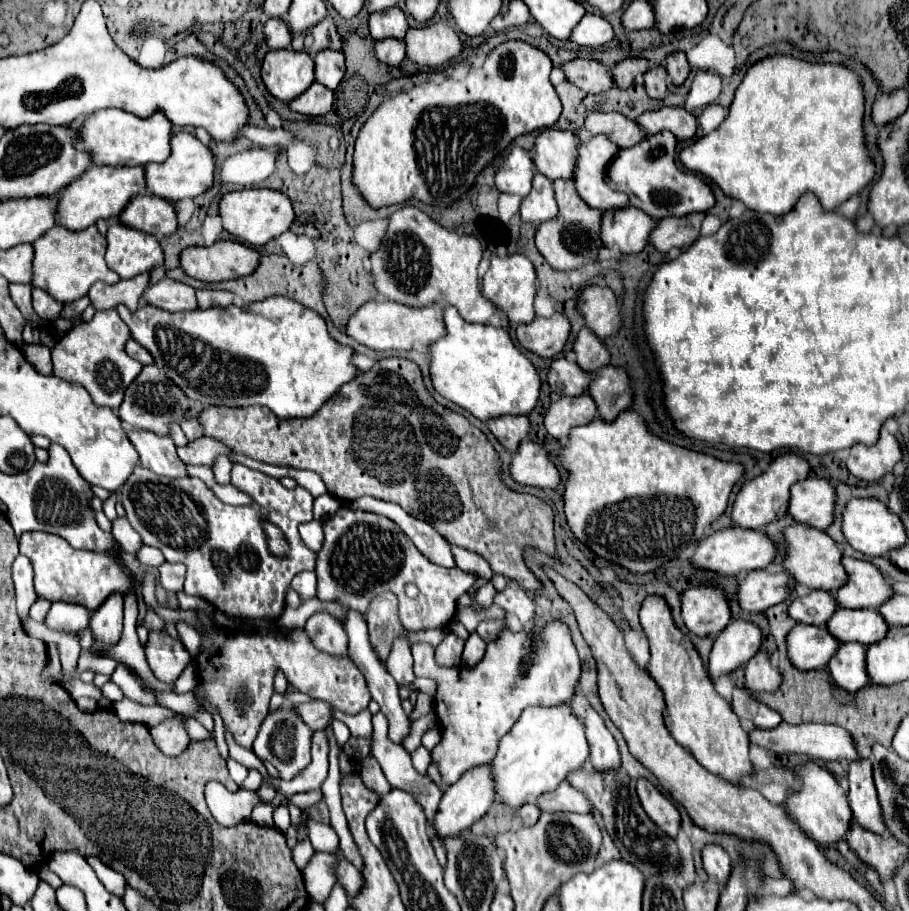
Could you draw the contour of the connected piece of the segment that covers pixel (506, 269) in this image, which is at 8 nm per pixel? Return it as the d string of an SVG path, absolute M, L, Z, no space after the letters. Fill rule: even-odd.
M510 254L506 258L494 256L490 268L482 278L482 294L494 302L500 310L506 312L510 322L530 322L534 318L534 294L536 294L536 272L532 262L522 254Z

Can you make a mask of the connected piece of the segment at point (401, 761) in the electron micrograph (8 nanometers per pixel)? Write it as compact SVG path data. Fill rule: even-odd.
M376 712L374 718L372 718L372 722L374 722L372 756L378 760L378 764L382 766L384 774L386 774L386 778L388 778L388 782L390 782L392 786L398 786L400 790L408 792L410 796L416 796L416 802L424 808L426 822L432 826L432 824L434 824L434 816L436 816L436 808L438 808L438 804L440 804L440 796L442 796L444 792L432 782L430 776L422 776L422 774L418 774L418 772L414 770L412 758L410 758L410 754L408 754L402 746L392 744L392 742L388 740L388 718L386 718L382 712Z

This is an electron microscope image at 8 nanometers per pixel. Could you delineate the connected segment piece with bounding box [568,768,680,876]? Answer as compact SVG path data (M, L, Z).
M582 768L576 772L570 772L568 776L570 784L584 792L584 796L592 802L592 806L602 814L604 826L608 834L612 836L616 848L622 854L622 860L628 860L632 866L636 866L644 876L658 876L668 870L680 868L680 850L676 842L670 836L664 836L656 824L646 816L646 812L640 806L640 800L636 796L636 782L628 778L628 774L620 770L610 770L610 772L592 772L586 774Z

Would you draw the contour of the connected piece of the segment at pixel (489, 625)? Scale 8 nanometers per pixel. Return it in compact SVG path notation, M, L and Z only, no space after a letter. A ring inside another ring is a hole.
M484 620L484 622L478 624L476 632L480 634L480 638L482 638L484 642L490 642L490 640L494 640L494 638L498 636L498 632L500 632L502 628L506 628L506 626L508 626L506 620Z

